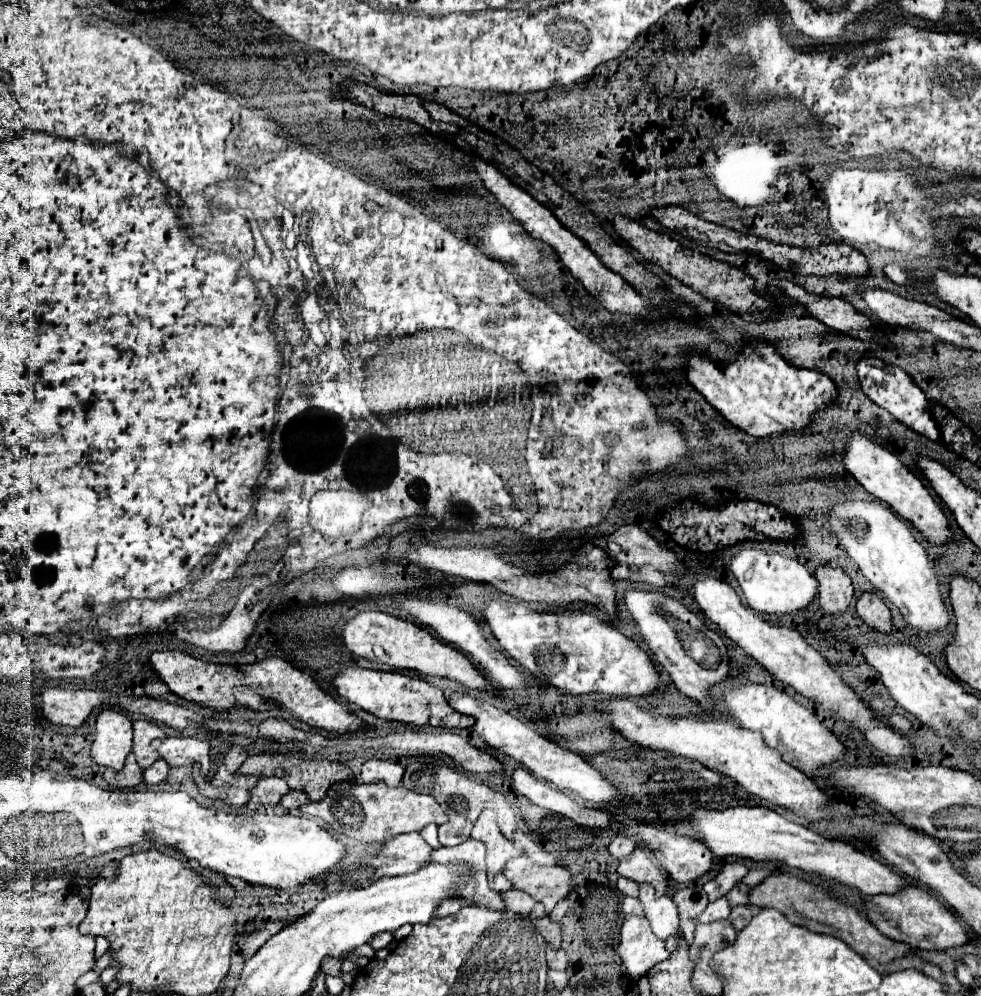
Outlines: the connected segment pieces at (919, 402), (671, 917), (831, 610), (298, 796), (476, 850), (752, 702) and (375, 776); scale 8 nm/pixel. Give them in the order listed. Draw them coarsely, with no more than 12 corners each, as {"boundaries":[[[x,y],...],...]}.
{"boundaries":[[[878,358],[858,362],[864,394],[934,442],[932,402]],[[640,884],[640,902],[660,940],[680,932],[678,910],[670,896],[658,898]],[[820,566],[820,608],[842,614],[854,600],[844,570]],[[298,790],[282,798],[282,806],[292,810],[308,802],[308,796]],[[468,838],[452,848],[432,852],[438,864],[484,868],[484,844]],[[774,686],[726,692],[730,718],[762,732],[806,776],[848,748]],[[368,760],[362,782],[398,786],[404,768],[386,760]]]}

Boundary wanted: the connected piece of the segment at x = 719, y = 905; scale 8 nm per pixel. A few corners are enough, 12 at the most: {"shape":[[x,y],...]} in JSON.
{"shape":[[726,898],[708,904],[700,922],[726,920],[730,906]]}

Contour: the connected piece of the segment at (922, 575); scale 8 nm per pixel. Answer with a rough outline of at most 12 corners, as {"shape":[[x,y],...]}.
{"shape":[[848,500],[830,526],[864,578],[920,632],[948,622],[906,520]]}

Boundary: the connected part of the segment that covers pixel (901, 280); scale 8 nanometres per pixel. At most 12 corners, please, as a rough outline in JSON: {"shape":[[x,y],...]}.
{"shape":[[888,264],[884,268],[892,282],[906,284],[908,274],[898,264]]}

